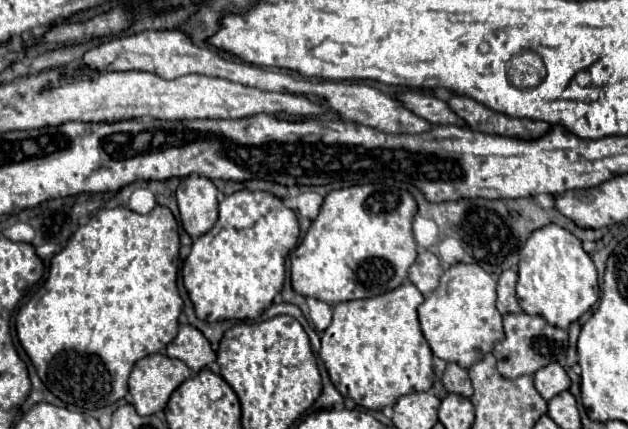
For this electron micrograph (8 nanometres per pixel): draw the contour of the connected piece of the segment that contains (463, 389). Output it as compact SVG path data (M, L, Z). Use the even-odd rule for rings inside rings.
M448 363L444 377L442 377L442 383L448 393L456 393L462 397L472 395L472 381L468 377L468 371L456 363Z

